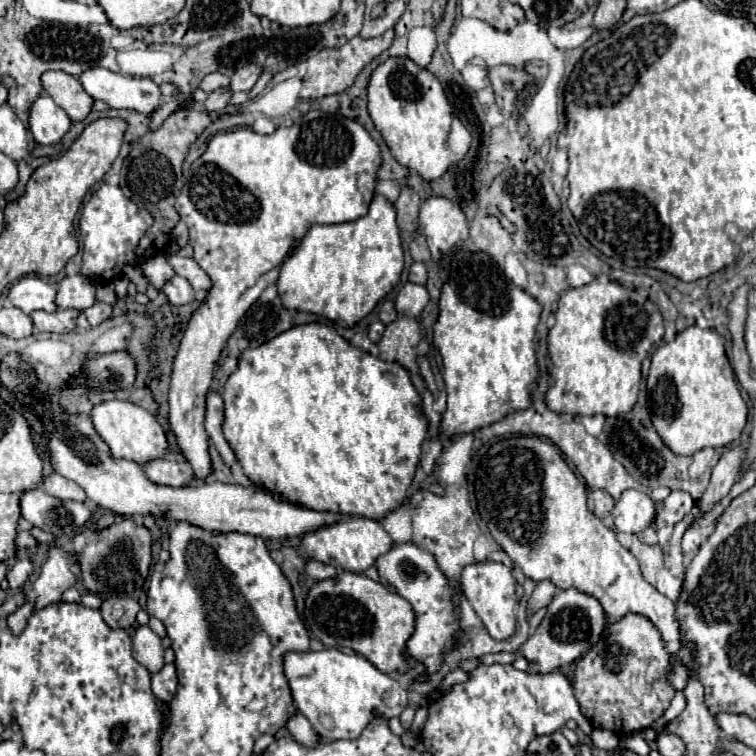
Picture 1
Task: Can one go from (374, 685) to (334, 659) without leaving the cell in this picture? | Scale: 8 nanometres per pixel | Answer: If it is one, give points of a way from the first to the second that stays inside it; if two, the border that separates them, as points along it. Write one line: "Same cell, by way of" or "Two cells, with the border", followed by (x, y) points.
Same cell, by way of (355, 670)

